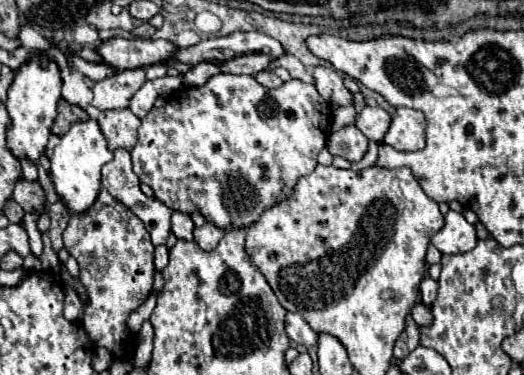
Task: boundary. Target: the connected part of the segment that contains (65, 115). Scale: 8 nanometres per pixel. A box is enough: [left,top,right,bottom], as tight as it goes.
[51,98,89,136]

